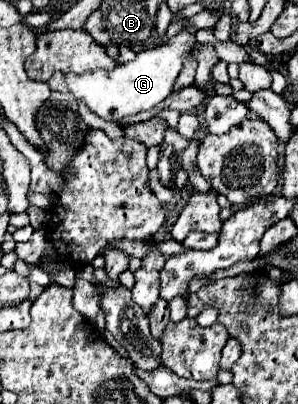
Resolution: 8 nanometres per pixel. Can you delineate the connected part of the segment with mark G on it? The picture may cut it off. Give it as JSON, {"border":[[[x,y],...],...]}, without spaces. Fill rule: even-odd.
{"border":[[[183,27],[167,43],[139,51],[137,57],[125,65],[117,65],[111,71],[99,69],[85,75],[65,75],[65,81],[69,85],[69,91],[75,95],[75,99],[83,99],[93,113],[97,113],[107,121],[117,121],[127,115],[147,111],[155,107],[159,101],[163,101],[173,91],[173,85],[183,69],[183,63],[195,51],[197,51],[195,33]]]}

